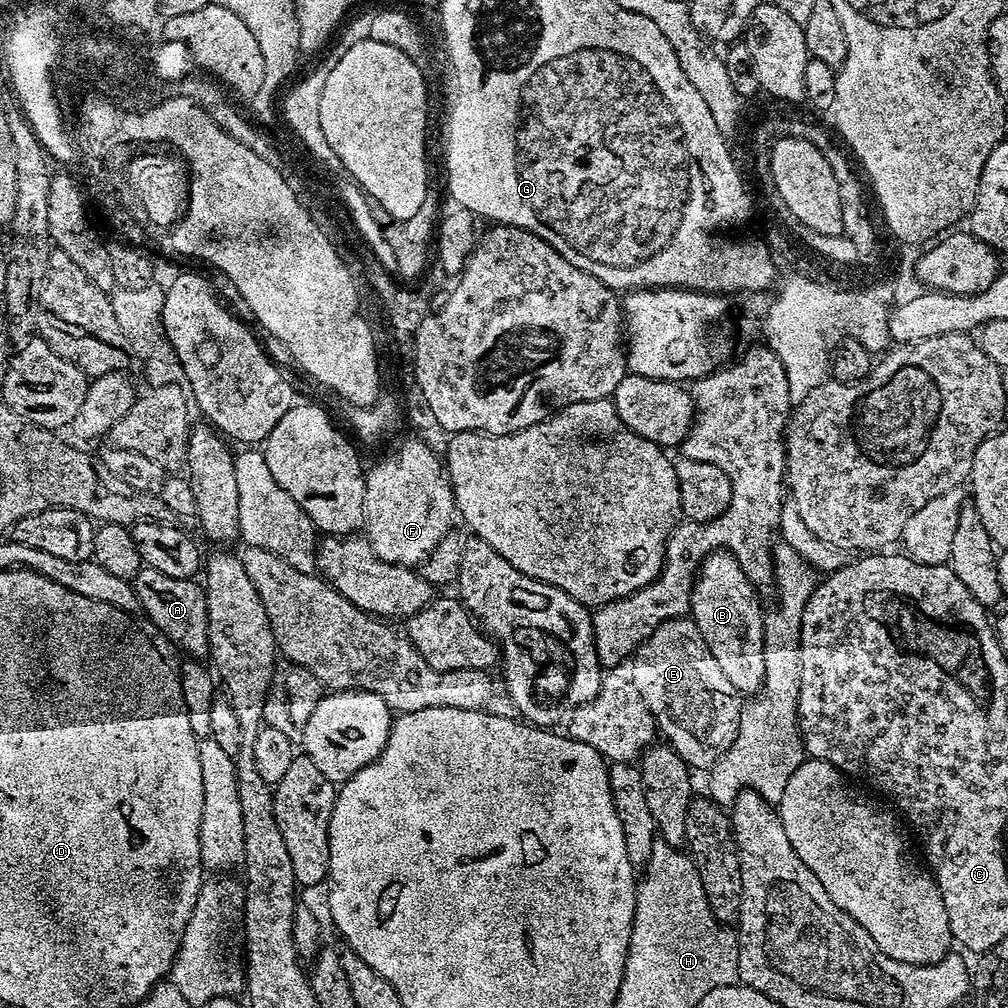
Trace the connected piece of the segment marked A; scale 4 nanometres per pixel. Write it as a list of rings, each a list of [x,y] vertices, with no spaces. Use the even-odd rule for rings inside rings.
[[[147,566],[141,567],[139,574],[134,581],[134,587],[143,615],[148,615],[152,619],[152,624],[165,636],[168,640],[173,640],[182,651],[188,652],[189,657],[204,658],[209,655],[210,649],[208,646],[208,598],[203,587],[196,585],[195,579],[189,578],[179,580],[178,578],[170,578],[166,574],[162,574],[158,570]]]

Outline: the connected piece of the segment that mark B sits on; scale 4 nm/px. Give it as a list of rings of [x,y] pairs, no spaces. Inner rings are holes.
[[[709,552],[700,563],[692,584],[690,618],[698,626],[710,654],[722,666],[737,693],[757,692],[764,682],[764,617],[757,585],[748,579],[733,552]]]

